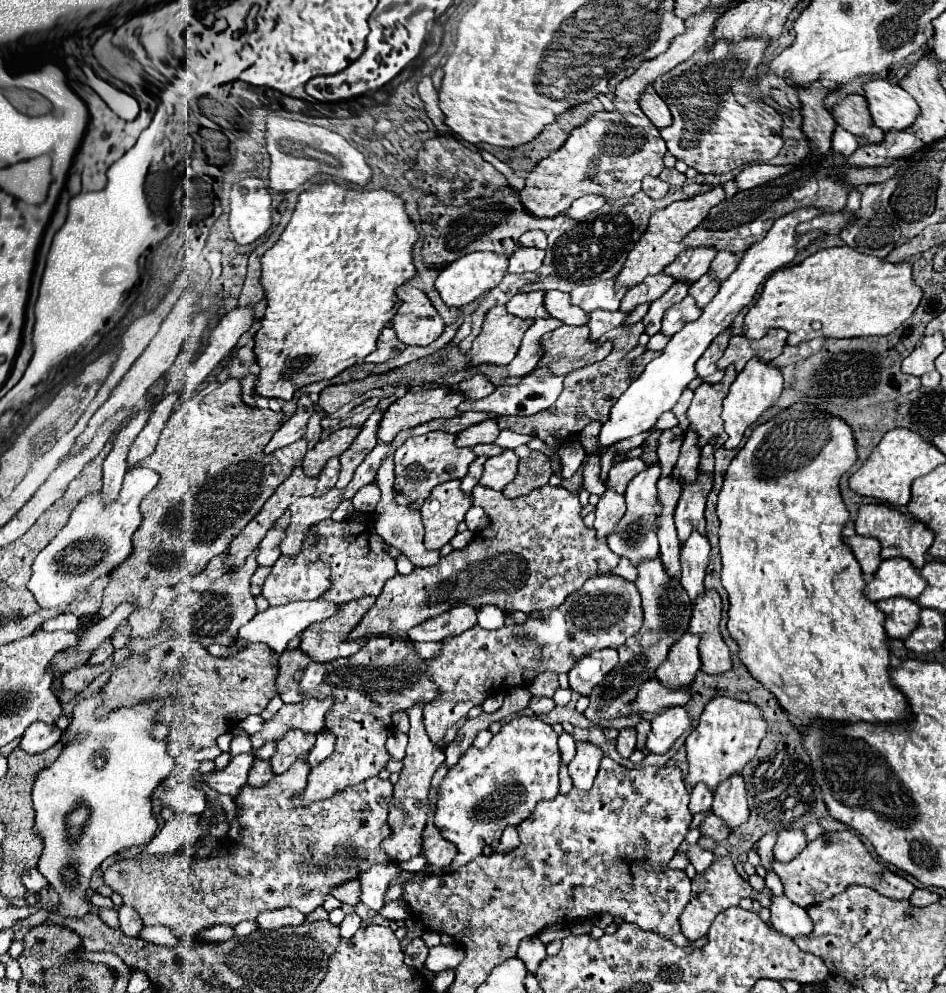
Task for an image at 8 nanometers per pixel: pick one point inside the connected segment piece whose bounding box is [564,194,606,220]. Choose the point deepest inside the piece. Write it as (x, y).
(583, 206)

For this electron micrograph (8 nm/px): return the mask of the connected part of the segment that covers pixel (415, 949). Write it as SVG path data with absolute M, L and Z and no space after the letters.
M414 938L406 950L404 950L404 962L410 966L410 968L416 968L416 970L422 970L424 968L424 960L428 956L428 948L426 944L422 942L422 938Z

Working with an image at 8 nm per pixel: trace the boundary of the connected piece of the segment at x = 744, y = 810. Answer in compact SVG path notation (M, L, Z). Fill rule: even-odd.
M732 774L724 782L718 784L714 792L712 812L720 816L730 828L736 828L748 820L748 802L746 788L740 774Z

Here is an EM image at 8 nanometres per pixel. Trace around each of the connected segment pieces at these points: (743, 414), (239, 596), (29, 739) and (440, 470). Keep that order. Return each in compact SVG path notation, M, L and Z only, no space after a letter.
M752 358L744 366L744 370L732 382L730 392L724 398L724 406L722 406L722 420L726 424L726 434L728 434L728 440L724 442L724 448L732 450L740 444L746 428L752 426L770 406L776 404L778 396L782 394L782 388L784 388L784 382L782 382L782 372L780 370L770 368L766 362L760 362L756 358Z
M256 550L246 558L244 566L234 568L232 572L224 574L212 586L202 594L202 608L196 612L196 618L192 622L190 638L196 638L198 644L204 648L210 644L224 644L230 646L236 640L236 634L240 626L244 626L254 614L256 614L256 604L254 596L250 594L250 576L256 572Z
M34 722L22 736L22 744L20 748L36 754L36 752L44 752L50 746L54 746L62 736L62 730L58 730L56 724L46 724L46 722Z
M444 430L408 438L394 452L394 474L396 474L394 490L410 500L426 500L434 486L454 478L464 478L468 464L472 462L472 458L476 458L476 454L472 448L458 448L454 444L454 438L456 438L454 434Z

